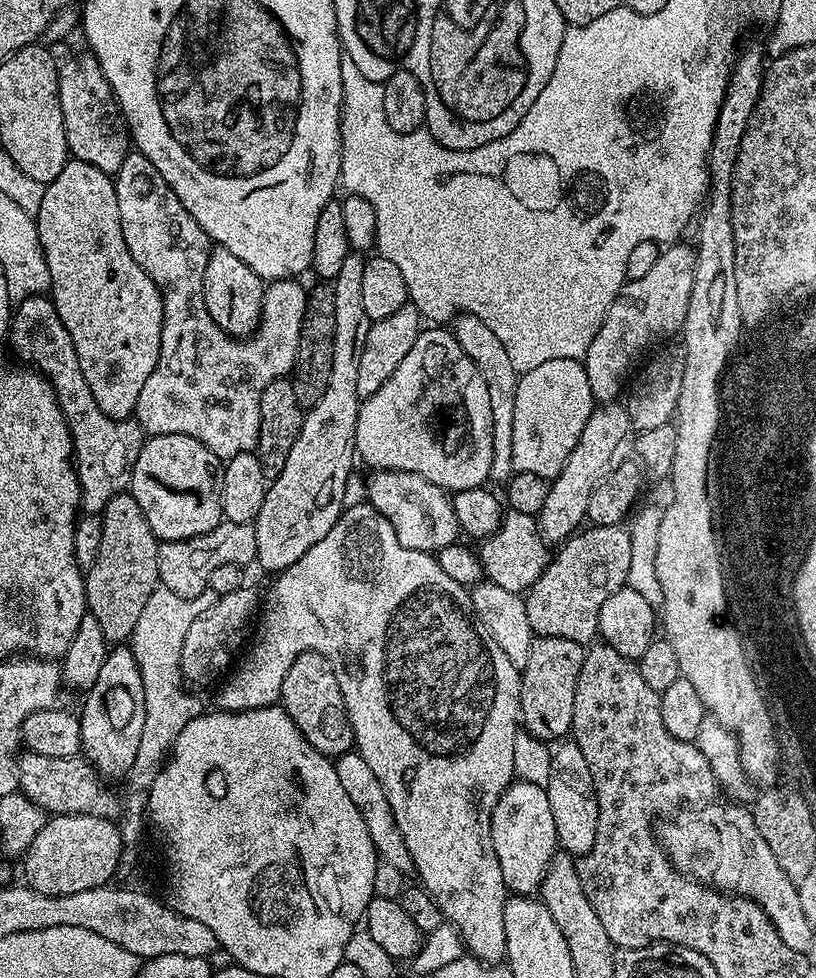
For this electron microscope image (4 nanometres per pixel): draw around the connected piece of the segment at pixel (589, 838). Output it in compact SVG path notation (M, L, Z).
M564 742L560 745L561 748L557 747L552 753L550 778L546 787L550 810L554 813L554 830L559 847L579 858L590 850L590 846L594 846L594 834L598 834L598 802L594 778L590 778L590 766L576 743Z

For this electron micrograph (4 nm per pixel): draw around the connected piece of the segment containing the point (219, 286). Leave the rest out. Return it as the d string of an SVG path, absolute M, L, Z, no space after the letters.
M219 246L213 247L210 258L206 262L206 278L204 279L204 301L206 310L210 310L210 318L228 336L247 338L261 327L266 303L265 281L260 279L242 258L234 258L230 250Z

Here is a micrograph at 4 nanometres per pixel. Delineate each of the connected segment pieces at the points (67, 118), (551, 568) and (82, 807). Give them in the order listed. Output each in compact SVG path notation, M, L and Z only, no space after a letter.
M84 50L81 56L72 56L68 61L59 65L58 94L62 102L62 122L66 130L66 142L69 153L75 159L86 162L90 166L98 166L98 170L114 174L126 162L130 151L128 126L120 114L120 107L112 93L110 82L106 82L106 74L102 74L102 66L91 51Z
M624 524L588 526L569 536L559 545L558 551L560 553L549 559L546 570L524 596L526 614L536 636L568 638L588 646L597 639L598 614L606 598L627 585L630 534Z
M21 751L16 757L16 783L19 791L36 804L41 810L52 816L70 814L90 814L98 818L119 821L120 796L113 785L97 772L83 755L70 758L50 758L46 754Z

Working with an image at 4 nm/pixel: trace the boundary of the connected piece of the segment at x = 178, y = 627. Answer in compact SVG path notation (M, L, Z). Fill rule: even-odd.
M158 586L142 609L138 626L134 626L130 647L142 674L142 686L146 694L146 722L142 722L142 739L138 741L138 758L134 758L130 781L140 790L147 790L154 778L158 778L162 765L171 753L172 743L178 734L182 734L186 722L198 718L205 711L206 705L194 693L184 692L186 681L180 670L180 659L182 646L186 642L186 630L190 630L194 618L210 610L217 599L216 593L211 590L187 600L174 594L174 590Z

